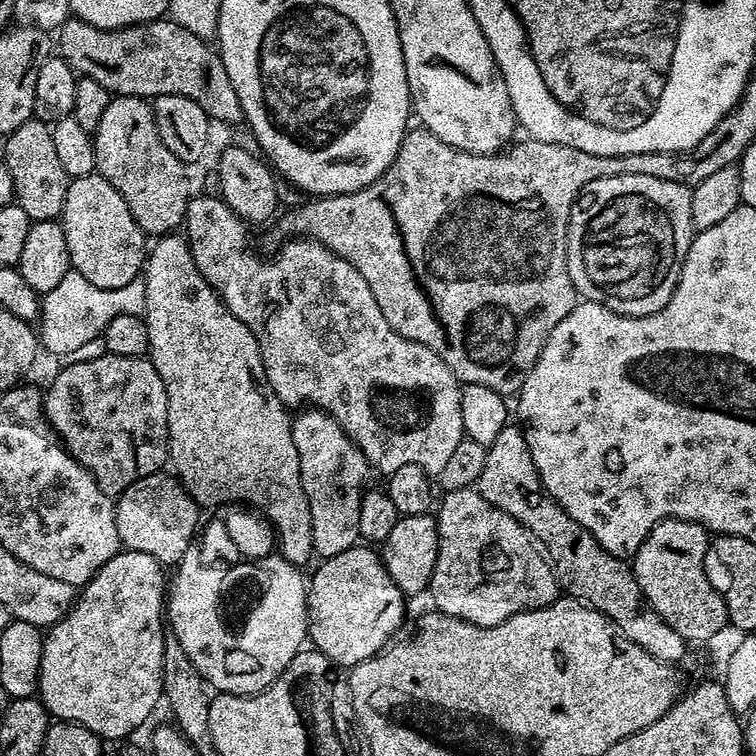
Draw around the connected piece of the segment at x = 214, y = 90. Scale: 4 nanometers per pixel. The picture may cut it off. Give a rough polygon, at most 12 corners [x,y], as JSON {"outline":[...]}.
{"outline":[[69,18],[59,55],[116,96],[244,120],[219,51],[176,20]]}

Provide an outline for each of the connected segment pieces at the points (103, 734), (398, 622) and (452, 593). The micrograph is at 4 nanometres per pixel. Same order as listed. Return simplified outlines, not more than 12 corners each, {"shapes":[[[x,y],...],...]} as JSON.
{"shapes":[[[122,550],[47,629],[38,698],[101,741],[164,694],[165,569]],[[357,546],[307,581],[308,640],[336,666],[383,650],[406,593]],[[475,487],[434,512],[439,611],[478,626],[557,599],[551,563]]]}

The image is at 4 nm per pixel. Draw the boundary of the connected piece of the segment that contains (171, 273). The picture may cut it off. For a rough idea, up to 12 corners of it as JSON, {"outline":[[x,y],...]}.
{"outline":[[183,235],[142,269],[168,455],[313,559],[289,409]]}

